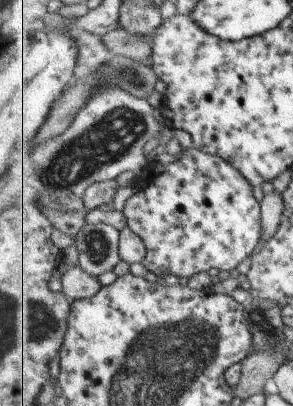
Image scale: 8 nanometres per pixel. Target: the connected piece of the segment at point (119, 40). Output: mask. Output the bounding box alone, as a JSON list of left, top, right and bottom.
[102,26,152,63]

